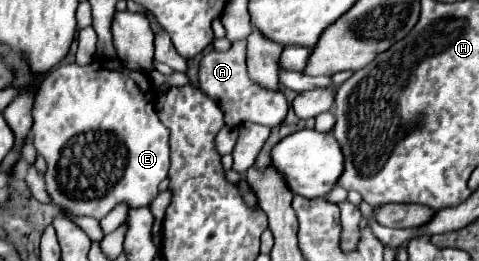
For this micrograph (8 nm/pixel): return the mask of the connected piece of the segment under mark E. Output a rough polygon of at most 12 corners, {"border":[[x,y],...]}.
{"border":[[118,58],[54,68],[34,148],[56,206],[150,206],[156,88]]}

